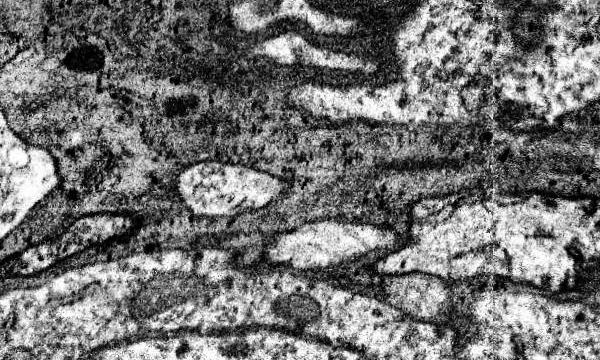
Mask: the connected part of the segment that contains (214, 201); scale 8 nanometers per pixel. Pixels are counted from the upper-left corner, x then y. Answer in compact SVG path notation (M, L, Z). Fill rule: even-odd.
M202 161L186 167L176 179L176 191L186 207L200 217L234 217L252 209L262 209L290 191L290 183L280 181L270 173L246 165L232 165L220 161Z

